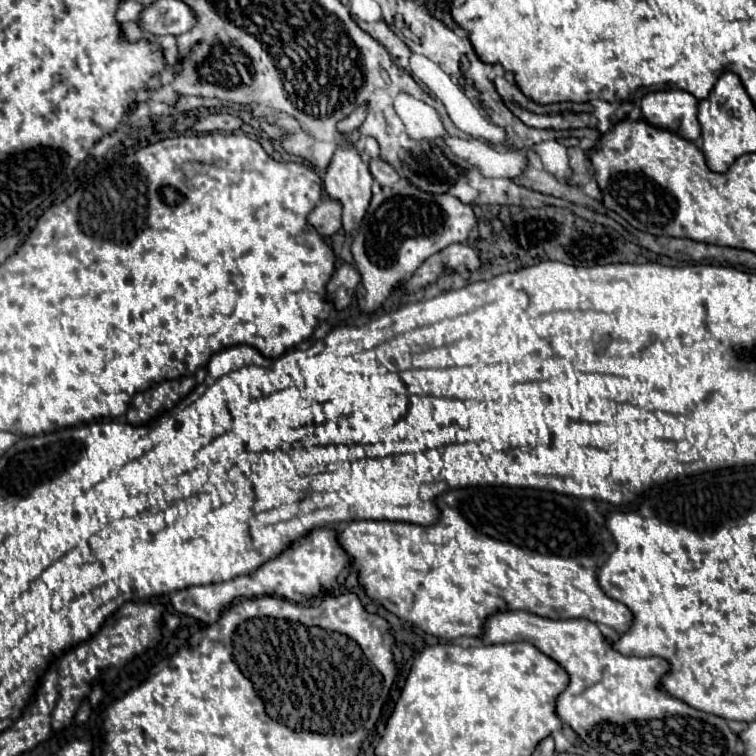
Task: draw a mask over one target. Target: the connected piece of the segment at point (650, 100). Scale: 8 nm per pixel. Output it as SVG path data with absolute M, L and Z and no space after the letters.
M666 90L652 92L642 98L642 120L680 134L690 142L698 142L700 124L698 124L698 100L684 90Z

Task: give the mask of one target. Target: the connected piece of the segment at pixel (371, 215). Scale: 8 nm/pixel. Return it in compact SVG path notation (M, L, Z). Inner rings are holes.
M380 188L352 240L354 264L360 272L360 284L366 292L356 292L358 304L374 312L400 282L412 278L416 268L432 254L454 242L464 242L476 226L472 206L462 204L450 194L428 194L420 188Z

